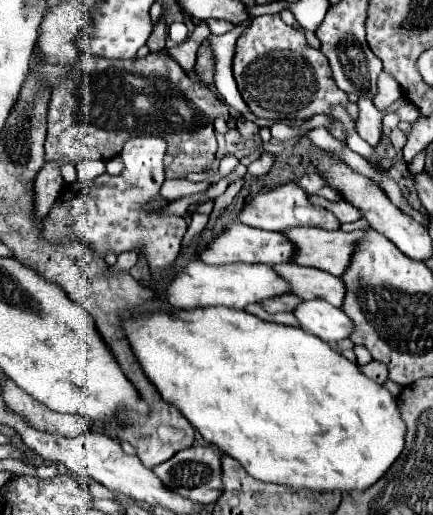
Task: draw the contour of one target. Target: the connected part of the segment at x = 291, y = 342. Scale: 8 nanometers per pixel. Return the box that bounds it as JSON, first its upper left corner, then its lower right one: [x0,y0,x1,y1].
[122,307,404,491]

